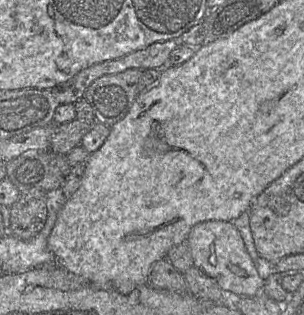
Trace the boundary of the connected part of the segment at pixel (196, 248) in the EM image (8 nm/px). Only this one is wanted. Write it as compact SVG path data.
M210 220L194 225L187 237L193 264L214 279L220 288L241 297L256 297L265 283L265 269L251 258L239 230L231 221Z

